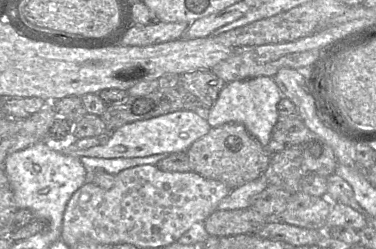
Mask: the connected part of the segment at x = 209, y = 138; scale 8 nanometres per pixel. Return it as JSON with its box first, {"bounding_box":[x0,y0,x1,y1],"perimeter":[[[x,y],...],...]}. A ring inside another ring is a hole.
{"bounding_box":[187,123,271,189],"perimeter":[[[226,123],[211,128],[187,150],[191,171],[201,176],[220,181],[230,189],[257,179],[269,165],[271,154],[239,123]]]}

